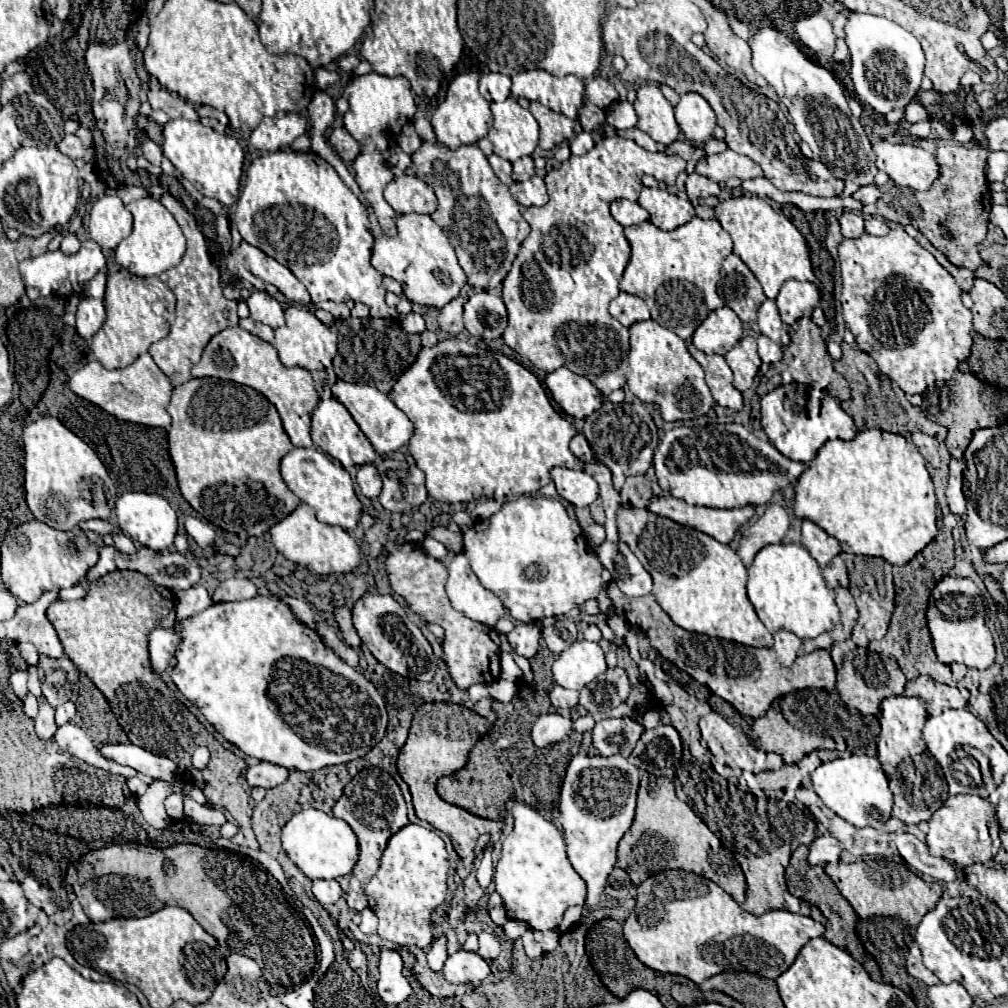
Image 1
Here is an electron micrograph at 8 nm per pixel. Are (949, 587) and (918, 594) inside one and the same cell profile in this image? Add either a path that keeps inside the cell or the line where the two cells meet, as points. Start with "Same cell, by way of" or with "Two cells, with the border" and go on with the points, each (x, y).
Two cells, with the border (949, 665), (941, 663), (936, 656), (930, 629), (928, 628), (927, 607), (936, 584), (951, 574)

